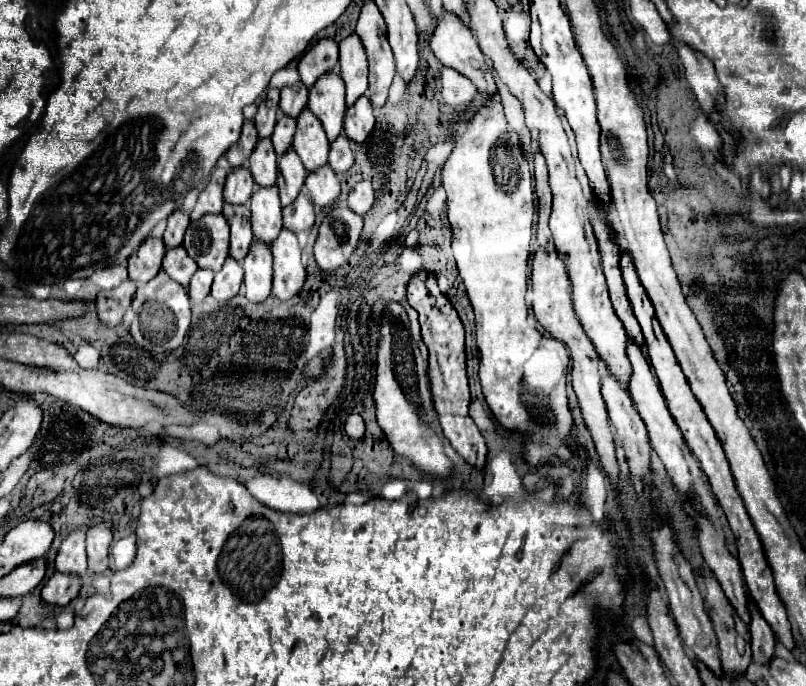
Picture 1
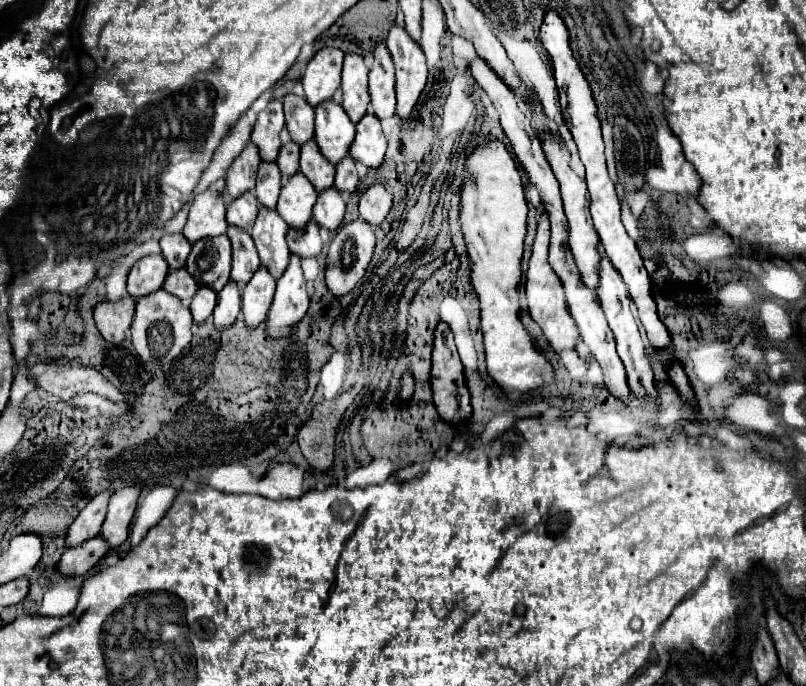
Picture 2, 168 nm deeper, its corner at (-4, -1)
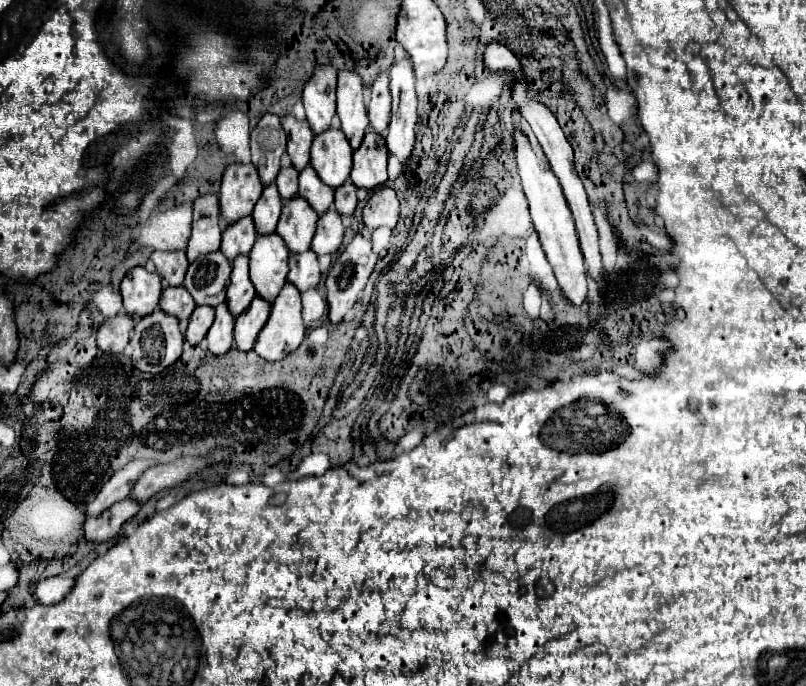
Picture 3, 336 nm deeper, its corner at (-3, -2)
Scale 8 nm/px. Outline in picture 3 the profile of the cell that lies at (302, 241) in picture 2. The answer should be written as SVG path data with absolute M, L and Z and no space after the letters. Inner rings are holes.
M311 248L307 252L301 252L299 256L289 256L287 278L301 292L311 288L311 286L317 286L317 282L321 278L321 270L319 270L319 260L317 260L315 252L311 252Z

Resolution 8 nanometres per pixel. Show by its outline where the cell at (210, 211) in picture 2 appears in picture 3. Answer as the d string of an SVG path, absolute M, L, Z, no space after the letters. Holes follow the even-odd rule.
M215 194L199 196L193 204L193 232L187 244L189 262L199 254L219 250L221 230L219 230L219 200Z

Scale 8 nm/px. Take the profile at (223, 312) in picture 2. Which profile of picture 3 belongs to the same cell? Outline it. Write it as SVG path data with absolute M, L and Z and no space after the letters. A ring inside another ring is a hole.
M227 302L219 304L219 308L215 308L215 322L205 336L207 346L213 354L225 354L233 346L233 326L235 316L227 312Z

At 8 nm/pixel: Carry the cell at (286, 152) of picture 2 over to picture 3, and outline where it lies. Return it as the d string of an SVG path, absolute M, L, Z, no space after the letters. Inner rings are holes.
M287 166L287 168L281 168L279 174L277 174L277 188L279 188L279 194L281 198L293 198L297 194L297 176L299 172L295 172L293 166Z

